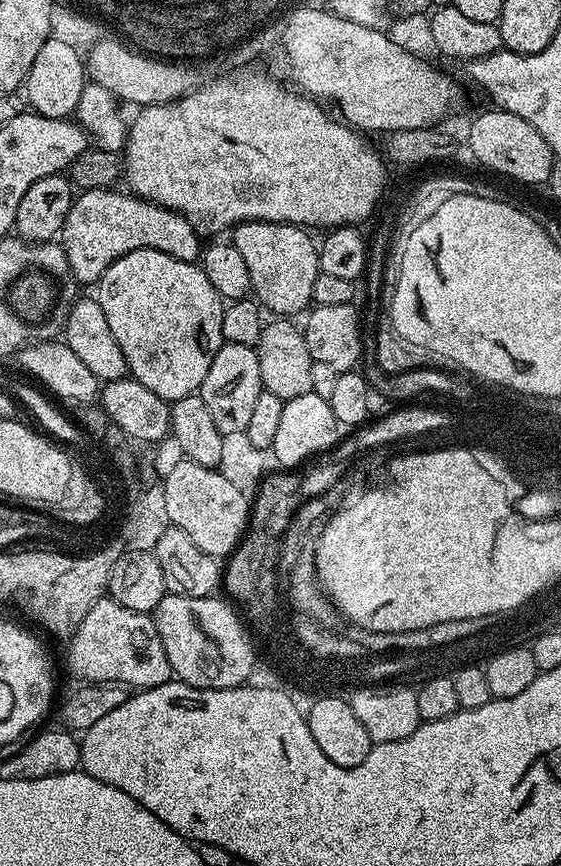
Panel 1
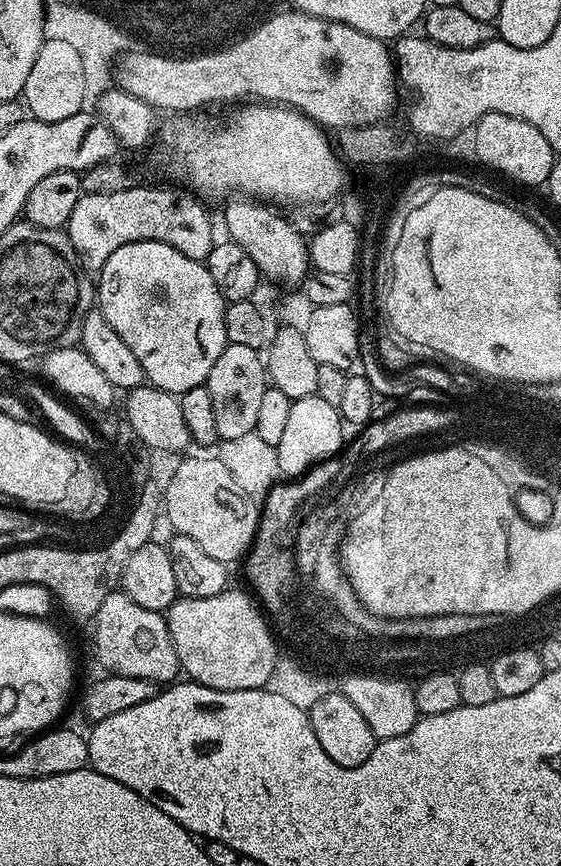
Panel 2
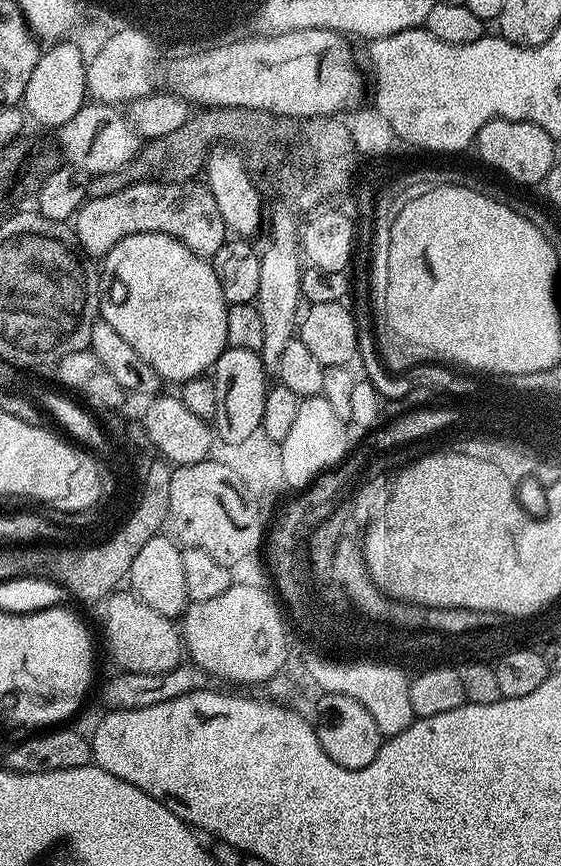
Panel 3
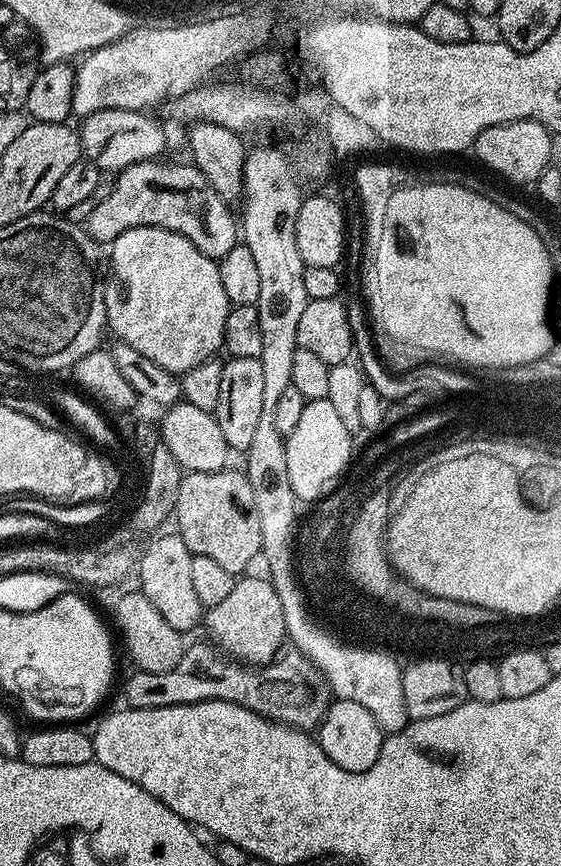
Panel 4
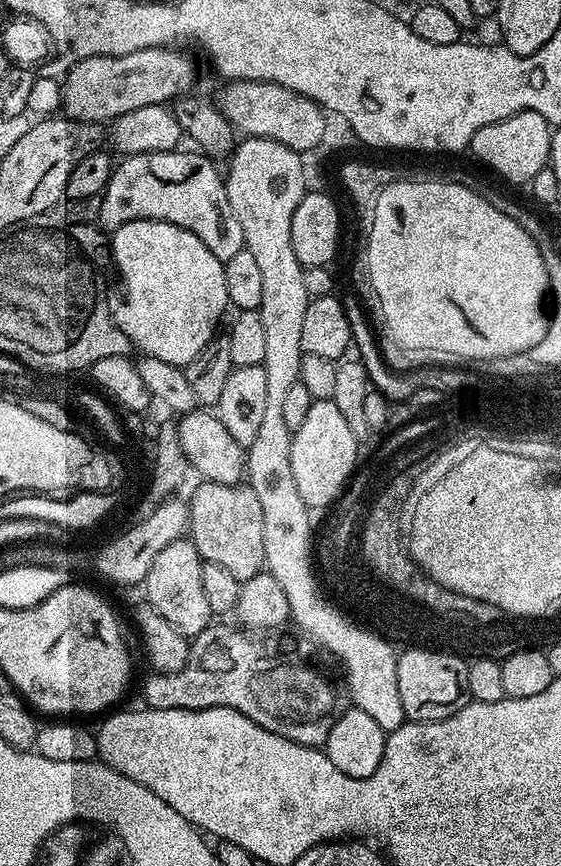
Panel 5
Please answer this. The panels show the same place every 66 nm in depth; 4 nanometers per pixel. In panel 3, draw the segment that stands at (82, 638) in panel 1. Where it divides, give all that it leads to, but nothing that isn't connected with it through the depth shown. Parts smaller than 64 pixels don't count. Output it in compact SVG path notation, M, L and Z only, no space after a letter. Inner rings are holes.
M117 590L108 597L103 608L104 640L117 669L138 674L166 674L182 663L181 629L158 614L158 610L146 606L135 592Z

